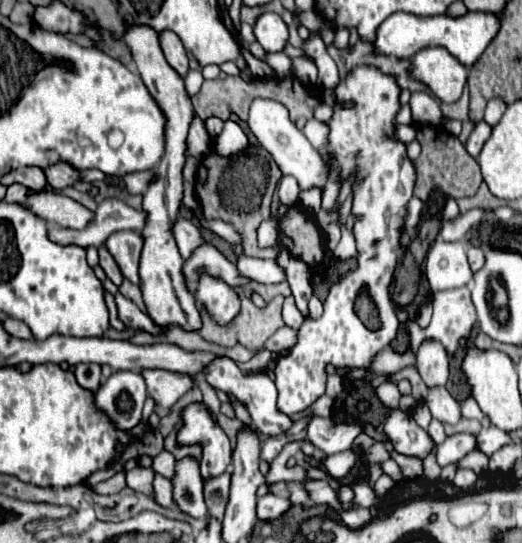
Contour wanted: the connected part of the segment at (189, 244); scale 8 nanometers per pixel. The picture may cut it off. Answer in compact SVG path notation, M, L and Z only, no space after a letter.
M180 217L180 219L172 225L172 235L174 235L176 245L178 245L178 249L180 249L180 255L182 255L184 259L188 259L190 253L192 253L200 243L204 243L200 231L198 231L188 219L184 219L184 217Z

